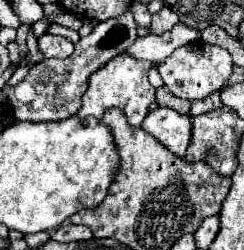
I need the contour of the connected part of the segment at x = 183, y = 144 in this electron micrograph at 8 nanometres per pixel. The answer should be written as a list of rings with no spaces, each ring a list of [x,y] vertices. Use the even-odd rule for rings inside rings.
[[[157,108],[147,114],[141,126],[161,144],[165,144],[165,148],[173,150],[181,158],[185,156],[185,150],[191,142],[191,116],[181,116],[179,112]]]

